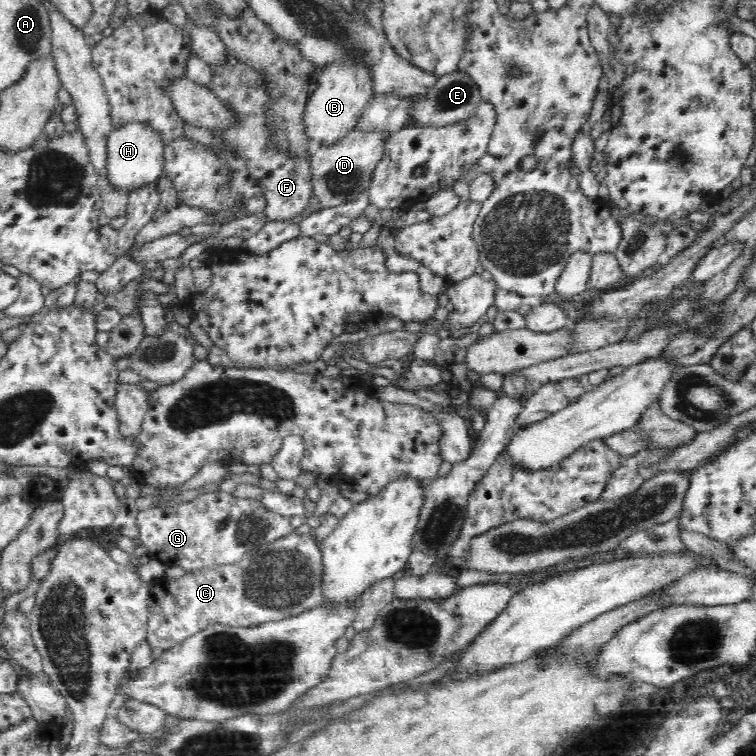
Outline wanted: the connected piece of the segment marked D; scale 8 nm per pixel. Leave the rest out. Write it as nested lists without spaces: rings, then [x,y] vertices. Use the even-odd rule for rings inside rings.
[[[354,129],[342,142],[332,146],[320,145],[314,147],[314,153],[310,160],[311,182],[314,196],[325,210],[352,202],[360,194],[369,192],[374,170],[386,156],[386,142],[391,132],[386,130],[359,131]]]

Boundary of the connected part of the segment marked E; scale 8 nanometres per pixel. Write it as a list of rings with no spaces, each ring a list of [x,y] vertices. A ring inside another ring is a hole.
[[[458,69],[457,71],[439,76],[436,82],[427,88],[425,93],[416,96],[407,110],[408,124],[406,126],[445,127],[466,120],[482,102],[482,95],[476,81],[472,80],[470,73]]]

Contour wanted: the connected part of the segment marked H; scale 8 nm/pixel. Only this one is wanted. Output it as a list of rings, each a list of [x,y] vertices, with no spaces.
[[[130,122],[114,130],[107,138],[105,174],[116,192],[129,193],[140,186],[156,182],[163,176],[165,144],[145,123]]]

